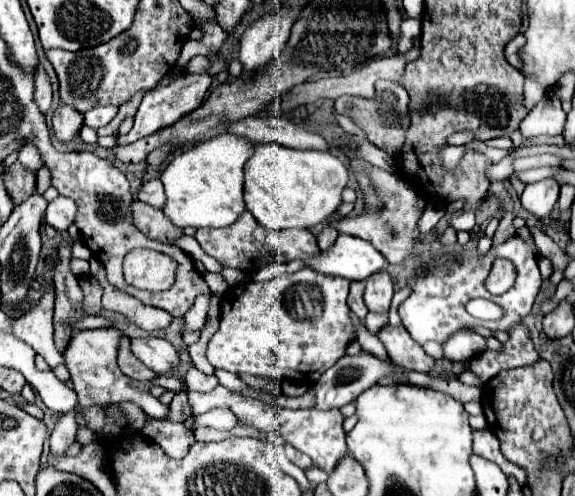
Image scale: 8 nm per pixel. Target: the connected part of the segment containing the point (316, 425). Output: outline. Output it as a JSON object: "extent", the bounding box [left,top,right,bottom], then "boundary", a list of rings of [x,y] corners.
{"extent":[188,385,348,473],"boundary":[[[218,385],[214,387],[212,391],[208,393],[198,393],[198,391],[188,391],[188,401],[190,401],[190,407],[192,407],[192,413],[194,415],[200,415],[200,413],[206,413],[214,407],[228,407],[232,409],[232,413],[238,417],[240,423],[246,423],[246,425],[252,425],[256,427],[258,431],[262,433],[270,433],[270,431],[280,431],[286,439],[286,443],[294,445],[298,451],[306,453],[316,467],[324,469],[326,473],[330,473],[336,463],[348,453],[346,449],[346,439],[344,439],[344,429],[342,429],[342,423],[344,423],[344,417],[340,415],[338,409],[282,409],[282,407],[272,407],[268,403],[262,403],[262,401],[256,401],[256,399],[250,399],[250,397],[244,397],[240,393],[232,393],[228,391],[226,387]]]}

